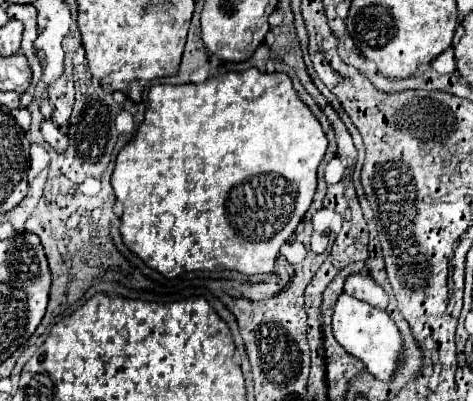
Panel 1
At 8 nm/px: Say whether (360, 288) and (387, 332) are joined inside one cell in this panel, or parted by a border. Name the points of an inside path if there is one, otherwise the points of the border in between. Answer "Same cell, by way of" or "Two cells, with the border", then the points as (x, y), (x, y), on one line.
Two cells, with the border (343, 292), (346, 292), (346, 294), (349, 294), (354, 298), (363, 300), (364, 302), (371, 304), (373, 307), (386, 309)

